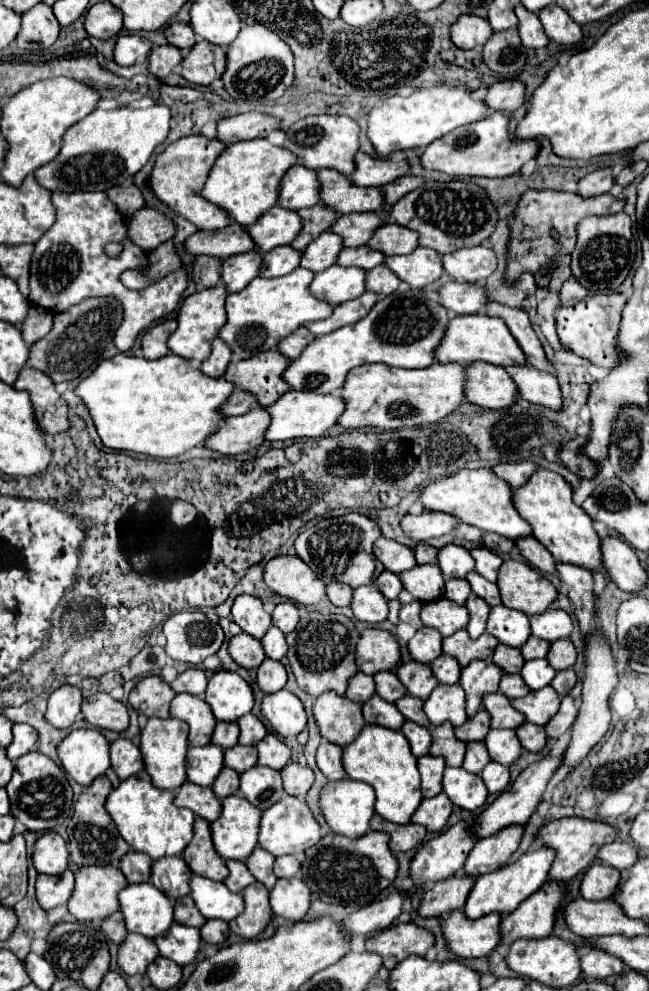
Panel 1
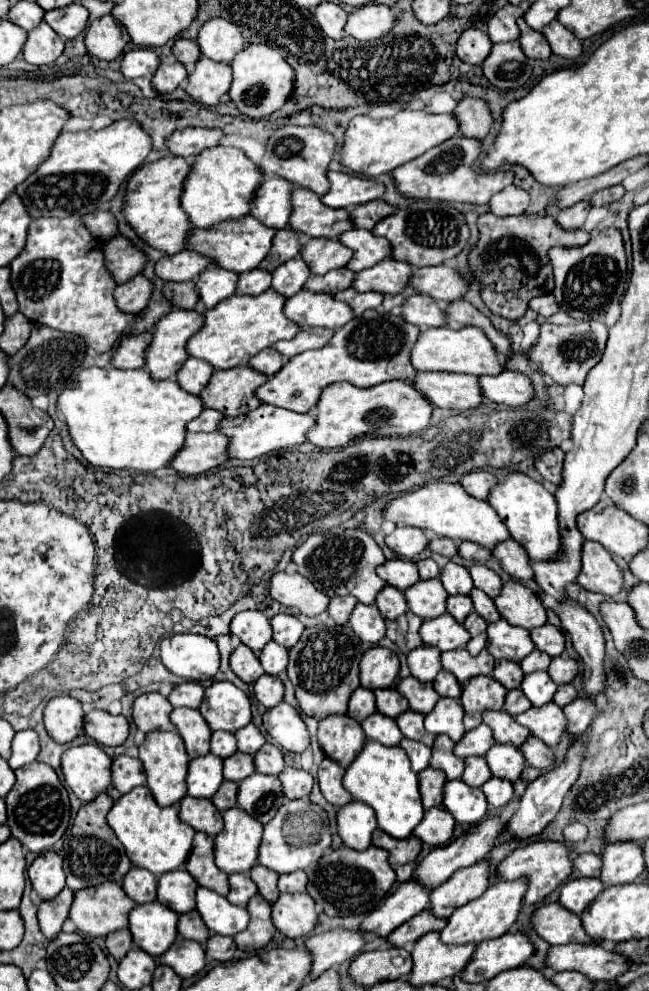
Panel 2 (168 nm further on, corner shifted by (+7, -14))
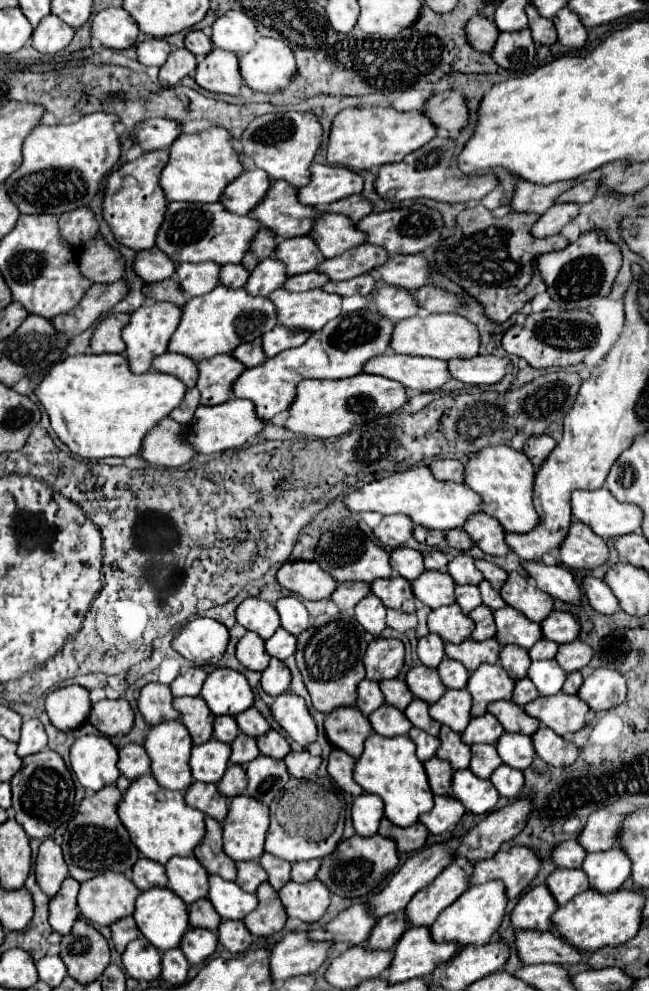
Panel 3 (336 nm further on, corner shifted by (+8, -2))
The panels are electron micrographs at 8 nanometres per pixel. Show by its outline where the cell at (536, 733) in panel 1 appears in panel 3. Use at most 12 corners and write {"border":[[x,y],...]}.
{"border":[[545,726],[533,734],[535,752],[551,766],[579,756],[573,742]]}

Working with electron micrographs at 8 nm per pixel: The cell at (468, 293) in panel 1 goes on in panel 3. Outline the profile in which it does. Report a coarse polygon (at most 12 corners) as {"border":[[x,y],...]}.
{"border":[[373,288],[377,312],[395,323],[419,314],[411,292]]}

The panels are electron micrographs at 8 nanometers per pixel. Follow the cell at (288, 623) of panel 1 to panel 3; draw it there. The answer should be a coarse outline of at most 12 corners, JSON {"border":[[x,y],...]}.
{"border":[[297,596],[275,604],[281,626],[299,636],[309,612]]}

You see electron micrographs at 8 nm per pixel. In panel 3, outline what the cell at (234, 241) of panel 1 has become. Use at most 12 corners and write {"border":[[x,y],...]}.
{"border":[[157,248],[141,250],[133,270],[145,284],[171,278],[177,264]]}

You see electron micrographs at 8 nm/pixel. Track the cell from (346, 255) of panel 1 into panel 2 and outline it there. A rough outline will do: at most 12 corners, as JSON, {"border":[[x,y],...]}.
{"border":[[348,268],[310,276],[304,288],[336,294],[354,282]]}

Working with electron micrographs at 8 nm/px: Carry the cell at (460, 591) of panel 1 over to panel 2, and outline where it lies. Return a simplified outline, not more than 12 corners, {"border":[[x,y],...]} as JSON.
{"border":[[464,594],[448,596],[446,612],[458,622],[472,612],[472,600]]}

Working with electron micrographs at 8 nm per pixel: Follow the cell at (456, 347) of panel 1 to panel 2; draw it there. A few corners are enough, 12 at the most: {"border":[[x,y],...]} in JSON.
{"border":[[428,328],[416,372],[496,376],[504,370],[480,328]]}

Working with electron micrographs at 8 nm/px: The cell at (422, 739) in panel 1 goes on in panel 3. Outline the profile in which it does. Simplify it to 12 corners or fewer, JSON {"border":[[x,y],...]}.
{"border":[[419,728],[409,730],[421,762],[433,758],[441,746],[439,738]]}

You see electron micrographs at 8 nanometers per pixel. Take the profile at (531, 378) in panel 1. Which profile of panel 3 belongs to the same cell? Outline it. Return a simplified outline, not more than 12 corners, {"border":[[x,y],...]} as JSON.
{"border":[[479,354],[449,360],[455,380],[495,384],[505,376],[507,358]]}

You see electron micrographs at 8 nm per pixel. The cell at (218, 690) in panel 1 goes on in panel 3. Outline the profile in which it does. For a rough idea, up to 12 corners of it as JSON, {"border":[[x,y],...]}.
{"border":[[213,670],[201,698],[213,714],[237,716],[253,706],[247,678]]}

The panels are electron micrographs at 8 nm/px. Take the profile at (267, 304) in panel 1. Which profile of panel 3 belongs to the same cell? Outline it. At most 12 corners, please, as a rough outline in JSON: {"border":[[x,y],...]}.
{"border":[[219,284],[183,306],[167,350],[201,362],[277,326],[269,298]]}

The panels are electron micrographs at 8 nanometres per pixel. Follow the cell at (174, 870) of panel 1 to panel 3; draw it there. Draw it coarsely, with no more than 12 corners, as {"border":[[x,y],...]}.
{"border":[[195,856],[165,864],[167,886],[185,904],[205,898],[209,874]]}

